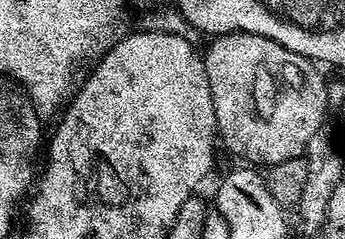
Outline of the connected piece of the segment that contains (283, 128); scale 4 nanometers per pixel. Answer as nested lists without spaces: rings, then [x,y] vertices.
[[[221,33],[213,36],[212,41],[208,45],[208,50],[203,50],[204,66],[206,67],[206,79],[210,83],[210,95],[214,99],[214,115],[216,116],[216,132],[219,140],[233,153],[236,157],[241,157],[241,162],[251,163],[256,167],[271,167],[282,163],[286,159],[294,159],[295,157],[305,156],[310,139],[314,139],[314,135],[319,129],[325,128],[326,121],[324,116],[328,113],[328,85],[324,82],[324,77],[319,73],[317,66],[308,58],[298,55],[294,51],[290,51],[286,47],[282,47],[278,43],[274,43],[274,39],[266,39],[262,35],[254,35],[253,33]]]

